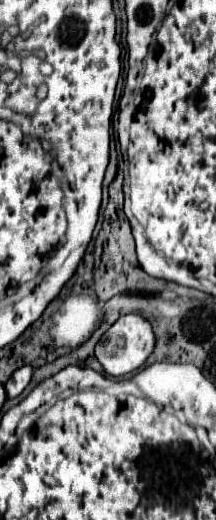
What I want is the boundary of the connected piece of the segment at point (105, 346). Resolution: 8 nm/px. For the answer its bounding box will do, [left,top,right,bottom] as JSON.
[94,314,154,376]

